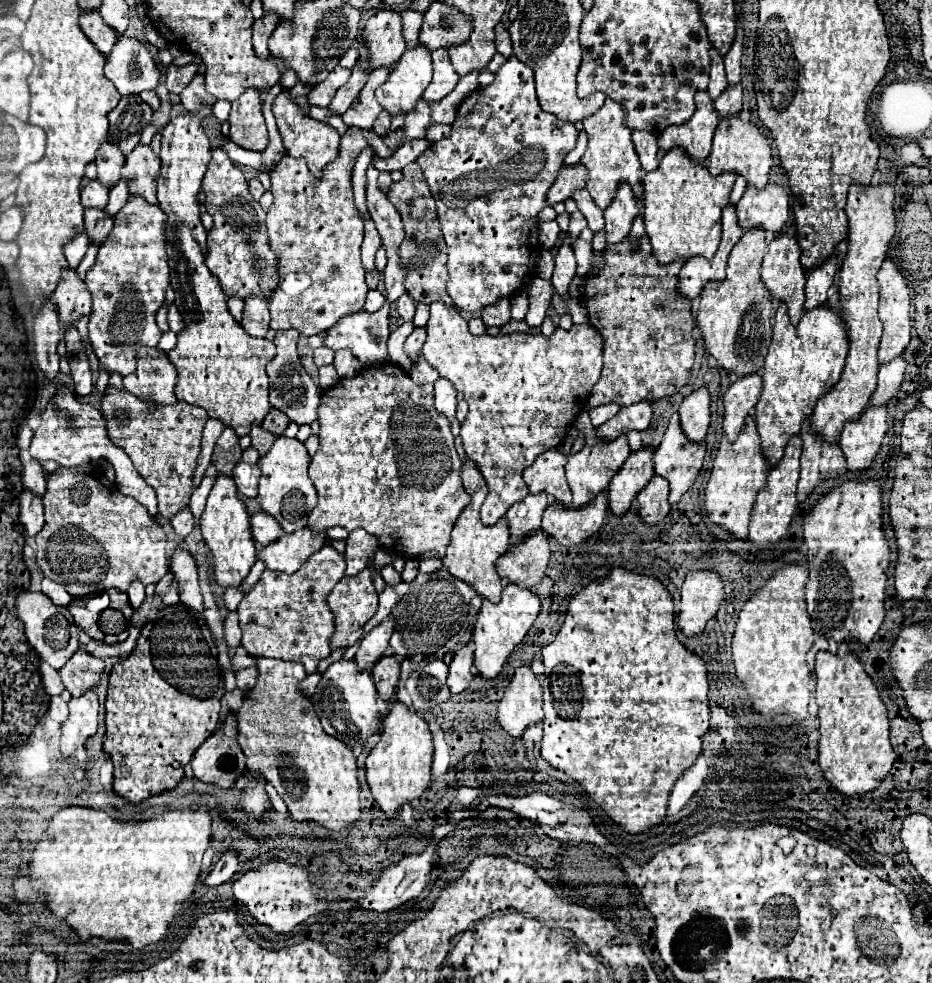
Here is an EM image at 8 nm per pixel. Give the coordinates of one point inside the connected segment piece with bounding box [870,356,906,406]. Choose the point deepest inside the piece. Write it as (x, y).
(890, 376)

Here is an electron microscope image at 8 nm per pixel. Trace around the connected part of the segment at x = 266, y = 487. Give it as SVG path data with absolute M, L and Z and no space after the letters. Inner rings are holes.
M276 438L266 456L258 460L258 468L262 472L258 482L258 496L262 500L262 510L278 520L284 532L294 532L304 528L308 522L308 514L316 506L316 488L308 478L308 452L302 442L296 438Z

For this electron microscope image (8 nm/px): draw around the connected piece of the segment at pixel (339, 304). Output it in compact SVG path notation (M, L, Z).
M350 128L348 134L342 136L338 158L326 166L322 180L314 180L314 176L310 176L310 170L306 168L304 160L296 160L290 156L284 156L272 168L270 178L272 178L274 206L268 212L266 226L268 226L270 246L278 254L278 260L280 260L280 270L278 270L280 280L270 300L270 316L272 316L270 328L272 330L294 328L304 336L314 336L332 328L342 316L360 312L364 308L366 292L368 292L368 286L364 282L364 268L360 262L364 220L360 218L360 212L354 206L350 174L352 174L356 156L362 152L366 144L368 142L362 138L360 128Z

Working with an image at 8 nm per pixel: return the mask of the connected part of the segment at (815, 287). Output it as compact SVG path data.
M828 258L822 266L808 272L804 312L826 304L826 294L828 294L828 288L834 284L834 276L836 276L836 260L834 258Z

